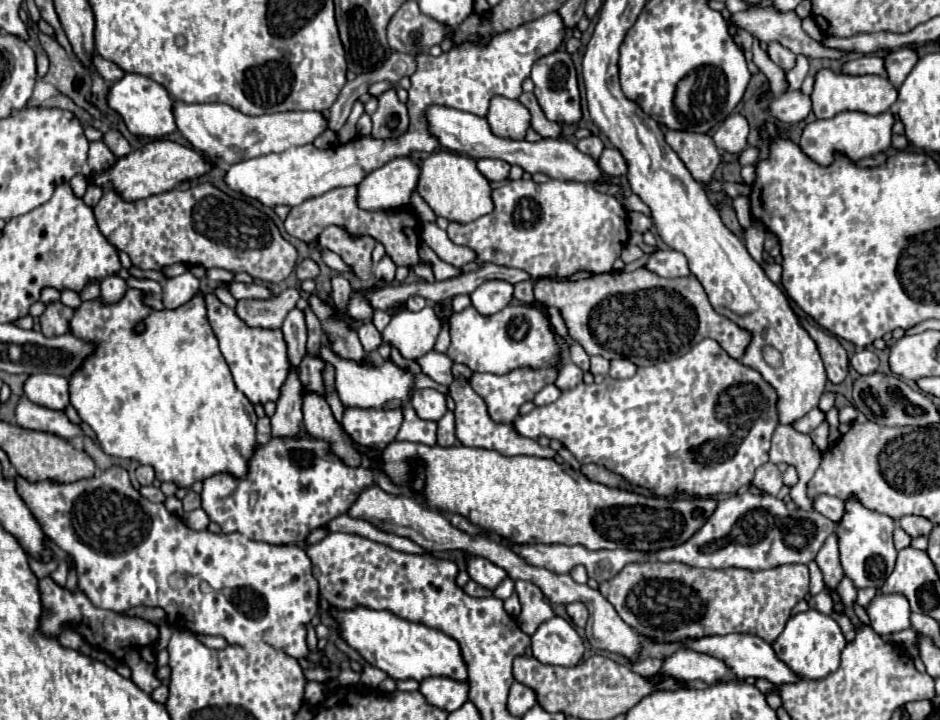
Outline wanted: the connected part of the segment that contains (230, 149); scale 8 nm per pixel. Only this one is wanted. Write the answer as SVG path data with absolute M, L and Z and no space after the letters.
M180 100L174 102L174 116L178 130L196 150L226 164L238 164L242 160L266 156L272 152L286 152L294 146L312 142L326 128L326 120L320 112L276 112L248 116L228 104L184 104Z

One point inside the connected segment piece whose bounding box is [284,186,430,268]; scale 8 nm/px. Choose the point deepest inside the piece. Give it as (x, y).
(399, 230)

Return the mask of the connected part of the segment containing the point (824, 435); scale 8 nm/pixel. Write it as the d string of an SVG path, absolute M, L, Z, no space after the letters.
M822 422L810 436L820 450L826 450L828 448L828 422Z

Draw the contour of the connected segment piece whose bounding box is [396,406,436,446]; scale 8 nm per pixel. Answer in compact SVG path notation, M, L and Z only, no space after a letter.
M410 406L404 408L404 424L396 436L396 440L408 440L408 442L420 442L426 446L436 444L436 424L430 424L414 414Z

